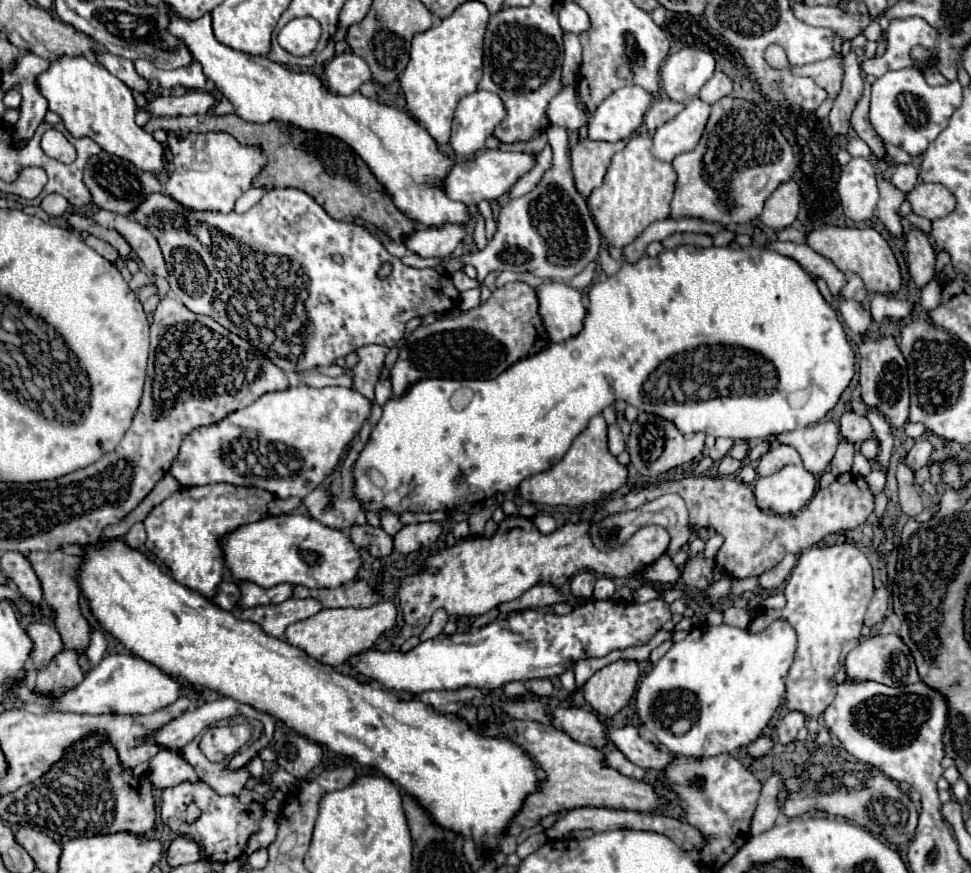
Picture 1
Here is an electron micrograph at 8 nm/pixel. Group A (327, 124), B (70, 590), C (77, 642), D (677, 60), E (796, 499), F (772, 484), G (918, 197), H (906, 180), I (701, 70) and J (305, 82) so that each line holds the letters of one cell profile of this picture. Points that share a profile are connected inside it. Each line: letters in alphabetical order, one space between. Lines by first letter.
A J
B C
D I
E F
G
H

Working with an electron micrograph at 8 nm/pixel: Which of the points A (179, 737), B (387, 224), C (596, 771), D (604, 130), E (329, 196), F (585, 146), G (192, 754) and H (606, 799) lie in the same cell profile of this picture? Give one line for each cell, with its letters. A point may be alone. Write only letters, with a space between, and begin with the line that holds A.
A
B E
C H
D
F
G

